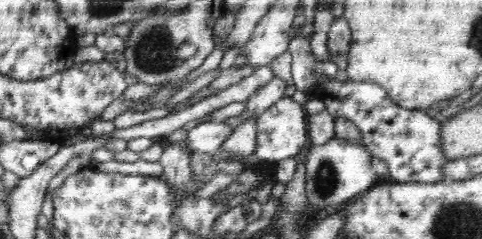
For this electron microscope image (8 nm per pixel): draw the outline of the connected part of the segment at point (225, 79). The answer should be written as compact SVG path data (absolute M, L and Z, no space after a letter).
M245 64L243 67L239 67L239 69L231 67L222 71L221 75L219 75L219 77L217 77L217 79L215 79L208 87L199 90L189 99L175 105L176 109L171 112L171 115L173 115L173 113L179 113L179 111L183 111L183 109L187 109L187 107L191 107L191 105L195 105L199 103L199 101L207 99L207 97L216 95L218 92L223 91L223 89L231 87L231 85L239 83L239 81L250 77L256 69L256 67Z

